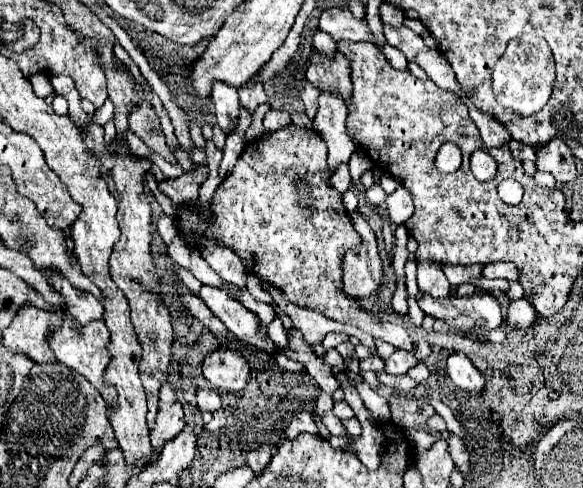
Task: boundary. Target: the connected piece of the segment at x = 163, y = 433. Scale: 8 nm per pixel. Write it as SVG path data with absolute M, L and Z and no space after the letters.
M166 382L160 388L160 412L156 418L156 426L150 430L150 442L156 452L162 450L162 446L172 440L180 430L184 428L184 412L178 402L176 390L170 382Z

